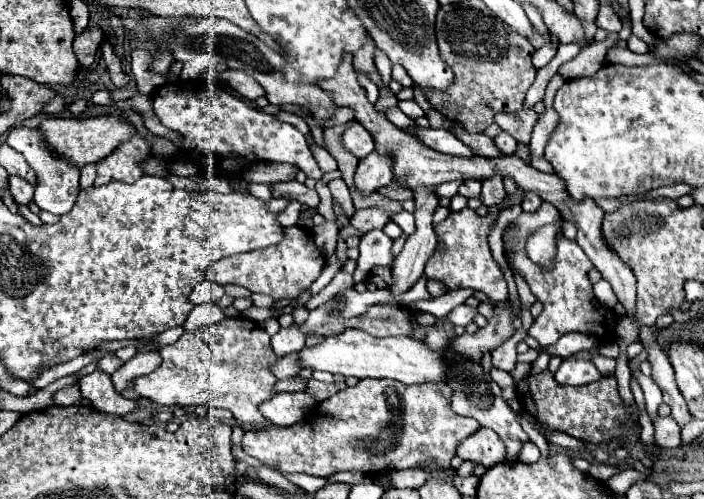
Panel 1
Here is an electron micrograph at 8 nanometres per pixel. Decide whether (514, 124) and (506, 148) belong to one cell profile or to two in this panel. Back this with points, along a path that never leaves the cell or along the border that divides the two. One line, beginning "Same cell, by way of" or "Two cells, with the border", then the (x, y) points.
Two cells, with the border (502, 131), (508, 132), (519, 143)

